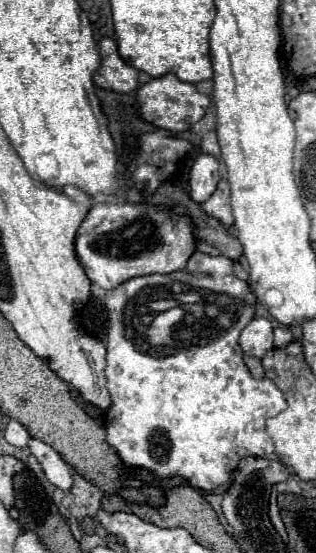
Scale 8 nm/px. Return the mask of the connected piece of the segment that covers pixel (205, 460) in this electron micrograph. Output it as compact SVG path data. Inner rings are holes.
M195 252L189 262L187 262L187 268L185 270L179 270L179 272L173 272L173 274L151 274L151 276L139 276L139 278L131 278L127 282L123 282L121 286L109 290L105 294L105 310L107 310L107 368L105 368L105 376L107 376L107 390L111 394L111 406L107 410L107 416L105 416L105 428L107 428L107 442L109 446L117 452L117 456L121 458L123 466L131 472L135 470L147 470L151 474L155 474L155 478L159 480L165 480L165 478L175 478L175 476L181 476L189 486L197 488L197 490L203 490L203 492L211 492L215 488L219 488L221 484L229 482L233 470L237 468L239 460L241 458L253 457L268 457L273 452L273 440L271 436L267 434L267 428L265 428L265 422L267 418L273 418L277 414L281 414L285 408L287 408L287 400L283 398L283 392L275 386L275 382L271 382L269 378L253 378L249 368L245 366L243 362L243 350L239 346L239 334L241 330L253 320L255 316L255 294L249 290L249 284L239 280L235 274L233 274L233 262L225 256L209 256L209 254L203 254L203 252ZM175 298L183 298L183 320L173 328L173 336L171 336L171 342L169 344L163 344L163 346L151 346L147 342L147 328L149 324L153 322L153 318L161 312L167 312L171 308L179 308L181 304L175 300Z

